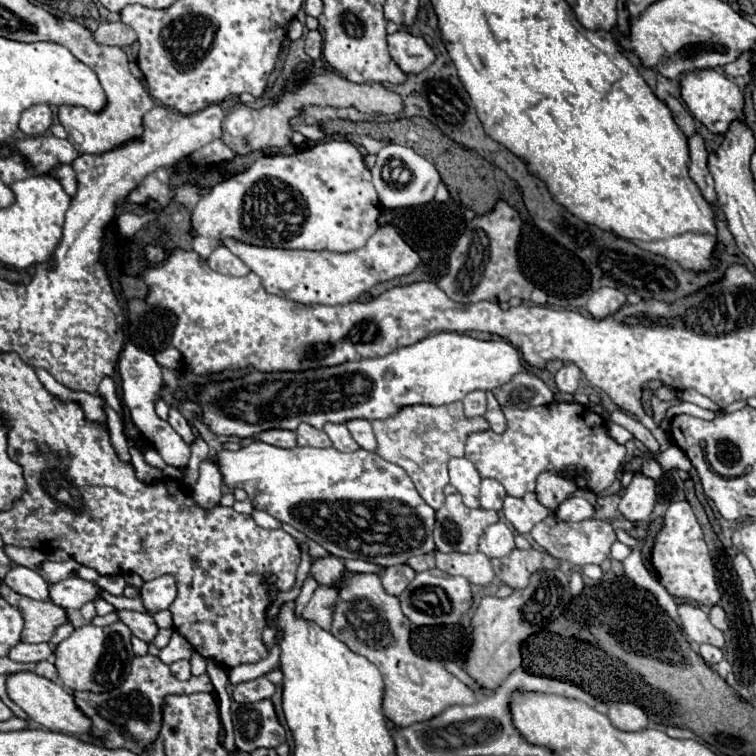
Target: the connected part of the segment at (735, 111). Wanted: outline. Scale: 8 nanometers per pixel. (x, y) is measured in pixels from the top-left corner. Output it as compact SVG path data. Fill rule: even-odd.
M702 69L692 71L682 79L682 99L692 111L692 115L704 123L714 135L724 135L732 121L742 119L744 115L744 93L738 89L738 85L724 77L722 73L714 69Z

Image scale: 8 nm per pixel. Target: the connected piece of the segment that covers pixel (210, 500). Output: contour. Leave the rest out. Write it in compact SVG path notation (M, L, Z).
M202 461L200 465L200 479L192 491L194 501L210 511L214 507L220 505L220 497L222 497L222 479L220 479L220 471L212 461Z

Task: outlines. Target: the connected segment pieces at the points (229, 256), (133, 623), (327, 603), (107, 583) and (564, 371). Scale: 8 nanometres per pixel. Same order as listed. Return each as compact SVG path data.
M218 247L216 251L212 251L212 255L208 257L208 265L222 275L240 277L250 273L250 269L228 247Z
M118 611L118 613L120 613L120 621L124 621L130 627L132 635L136 635L138 639L150 643L156 637L158 625L148 613L136 613L136 611Z
M320 585L314 591L312 599L308 601L306 609L302 611L302 617L318 623L320 627L324 627L328 631L332 627L332 615L336 609L338 593L340 593L340 587L336 587L336 585Z
M110 575L110 577L100 577L96 581L104 591L112 593L112 595L122 595L124 587L126 587L126 579L122 575Z
M564 361L564 365L556 373L558 389L564 393L574 393L578 389L578 383L580 383L580 369L574 363Z

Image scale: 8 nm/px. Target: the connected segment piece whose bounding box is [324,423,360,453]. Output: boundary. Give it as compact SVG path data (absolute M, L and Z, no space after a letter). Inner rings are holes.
M326 423L324 425L324 431L326 435L330 437L330 441L334 443L334 447L342 453L352 453L356 449L360 449L360 445L352 439L350 431L344 427L344 425L338 425L338 423Z

